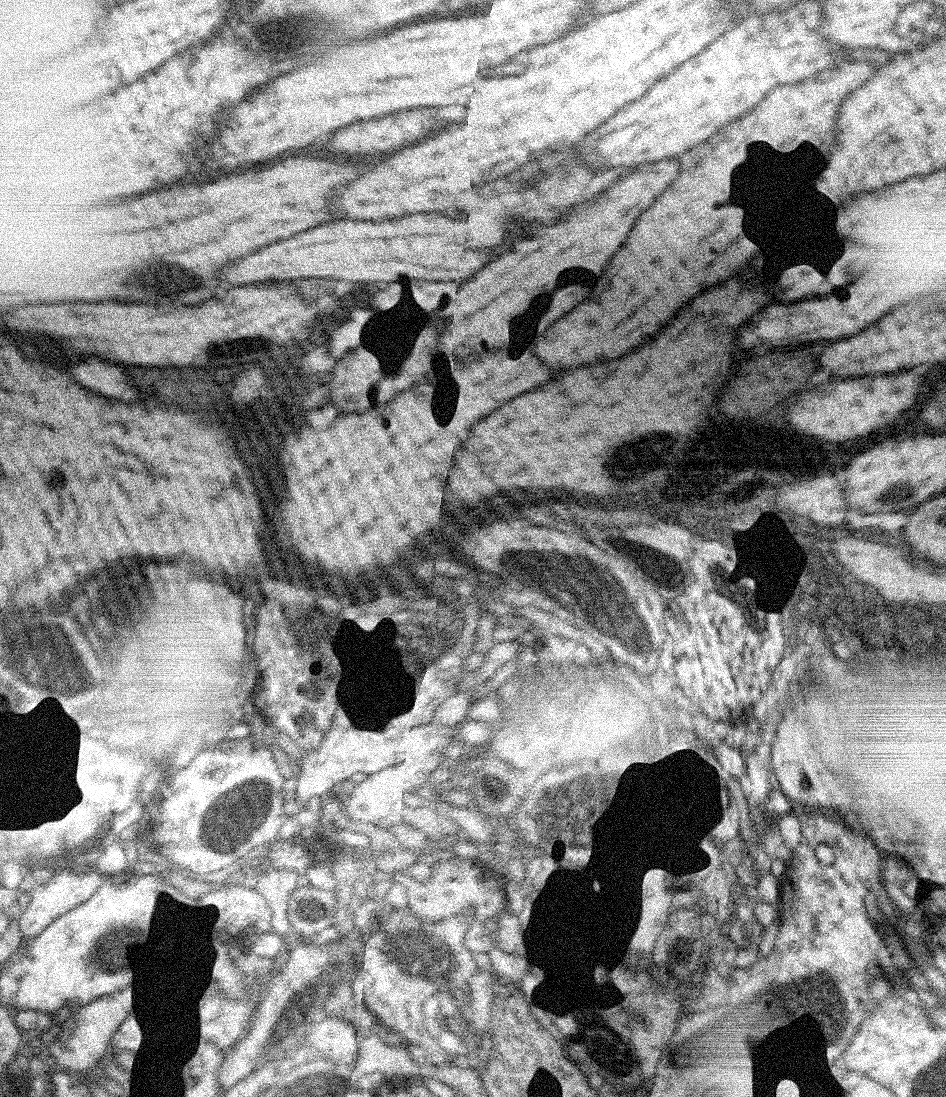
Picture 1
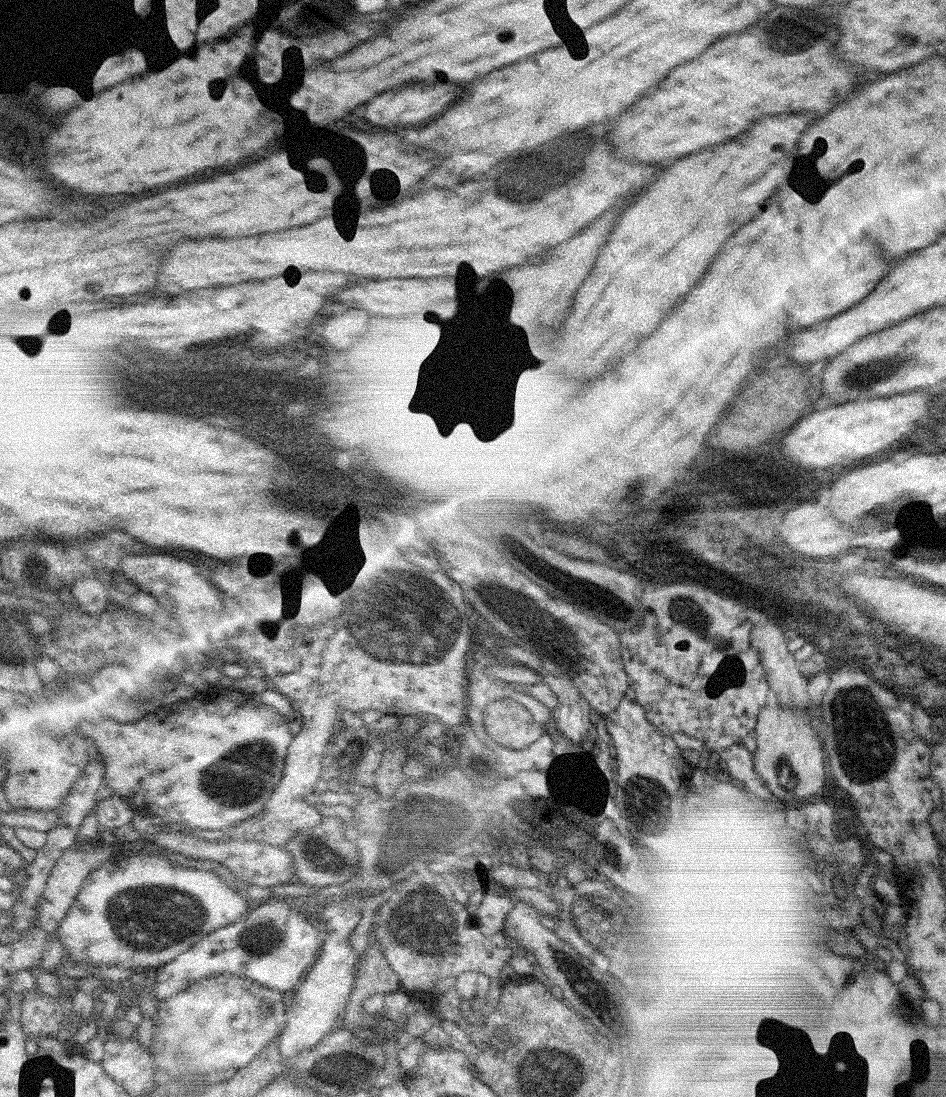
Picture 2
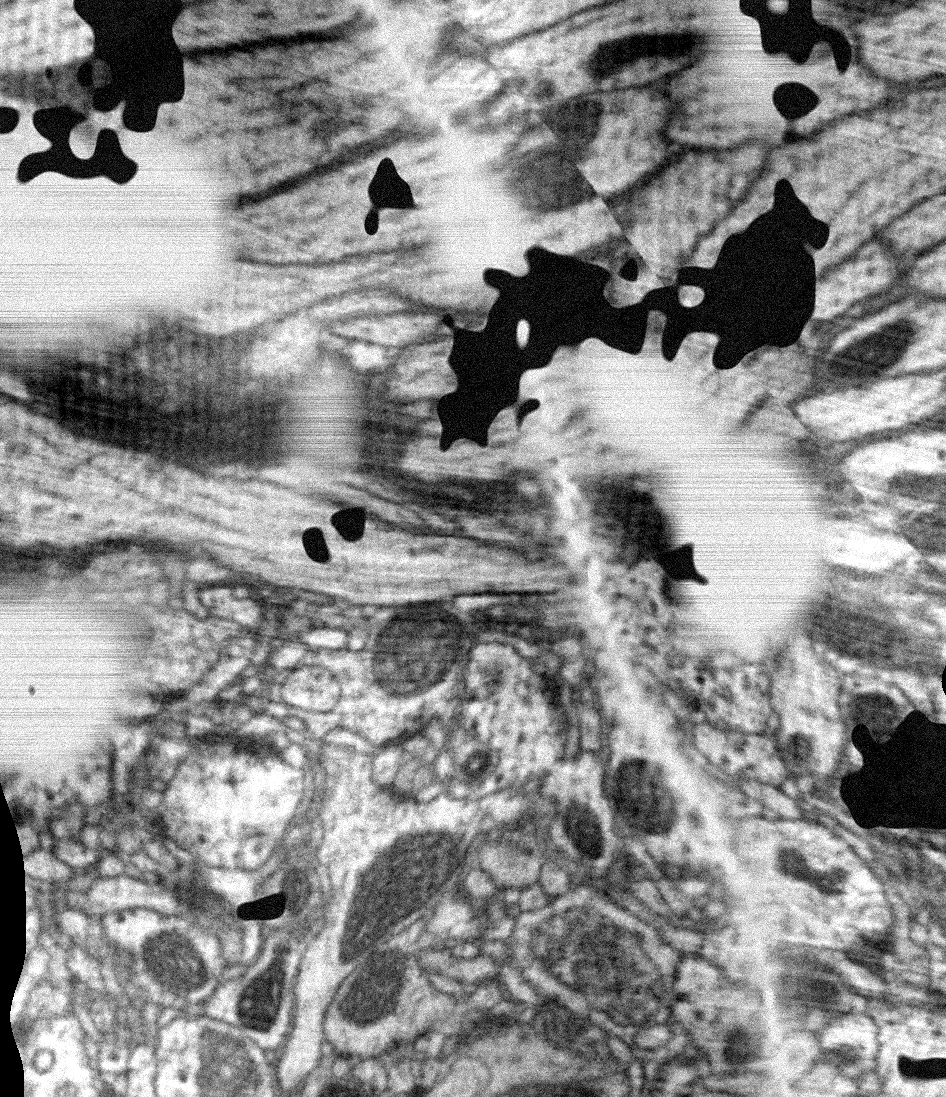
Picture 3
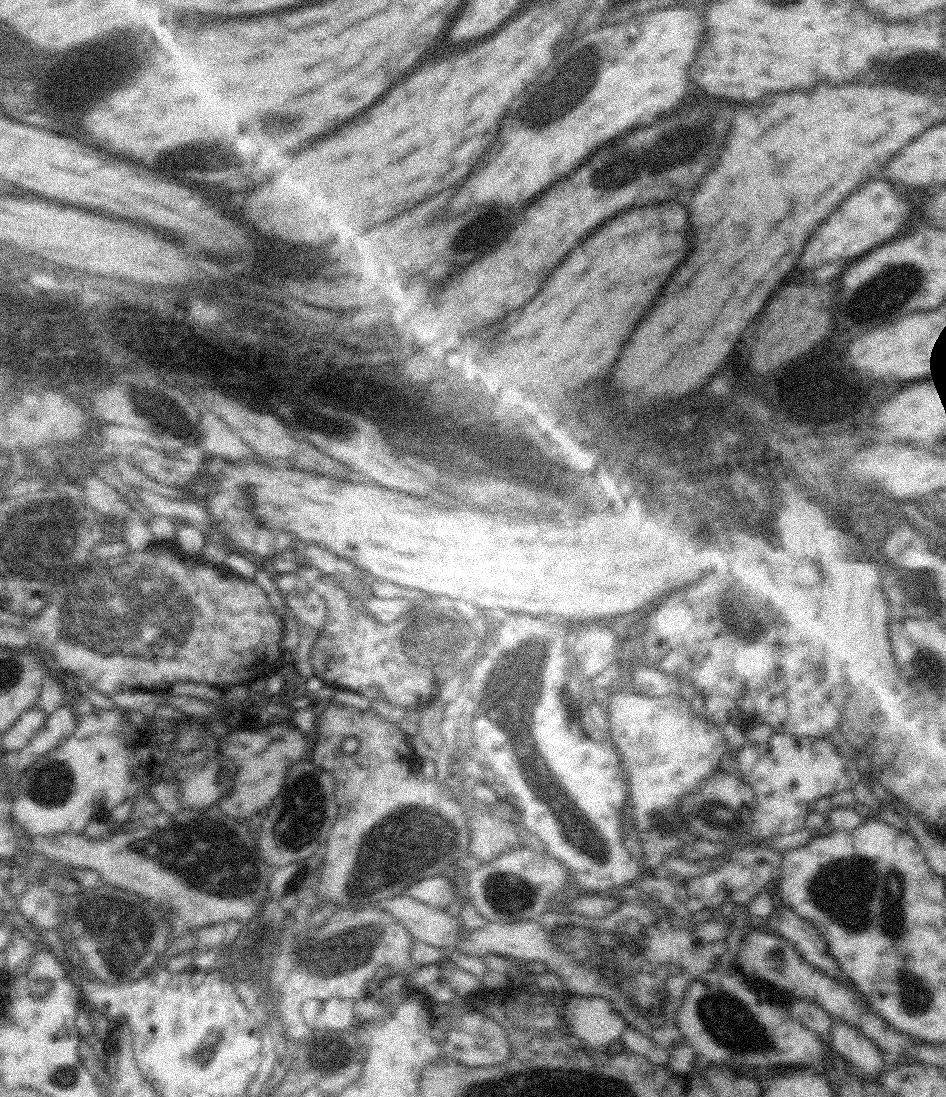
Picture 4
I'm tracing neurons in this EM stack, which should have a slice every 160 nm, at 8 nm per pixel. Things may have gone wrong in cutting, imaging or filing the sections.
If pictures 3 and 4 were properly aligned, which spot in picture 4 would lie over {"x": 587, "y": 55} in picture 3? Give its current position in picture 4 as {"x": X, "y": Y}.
{"x": 596, "y": 1}

